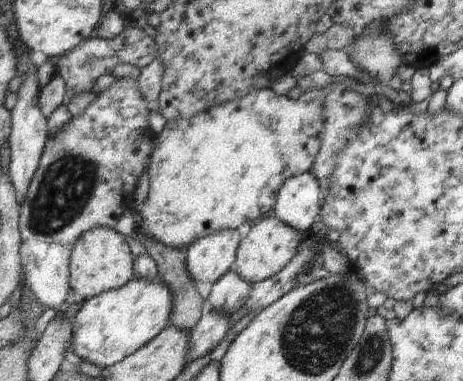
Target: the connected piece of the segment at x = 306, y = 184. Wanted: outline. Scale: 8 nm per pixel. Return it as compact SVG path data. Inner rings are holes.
M312 172L286 179L276 193L274 215L301 234L312 227L322 204L321 187Z

